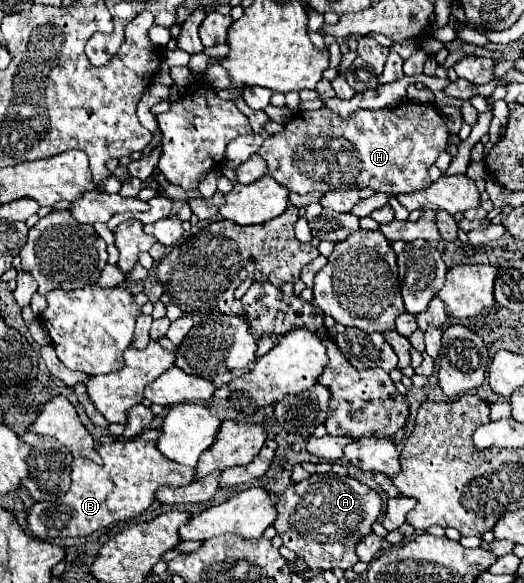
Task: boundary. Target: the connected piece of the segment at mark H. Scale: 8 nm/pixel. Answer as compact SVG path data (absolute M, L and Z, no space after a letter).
M404 101L396 107L386 109L358 109L348 119L342 119L334 111L322 107L316 111L300 111L302 115L294 117L284 125L282 133L276 133L268 141L264 141L258 155L262 155L268 163L268 175L282 183L286 189L294 193L310 193L310 191L346 191L346 189L362 189L370 187L382 193L416 193L432 185L428 167L436 161L440 151L446 149L448 129L440 115L440 111L432 103Z

